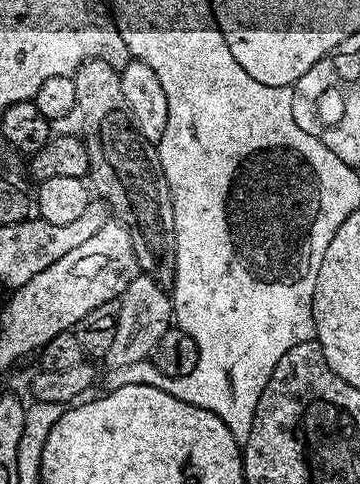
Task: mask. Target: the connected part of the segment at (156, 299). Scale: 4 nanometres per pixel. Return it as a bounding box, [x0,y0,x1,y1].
[104,274,174,368]

